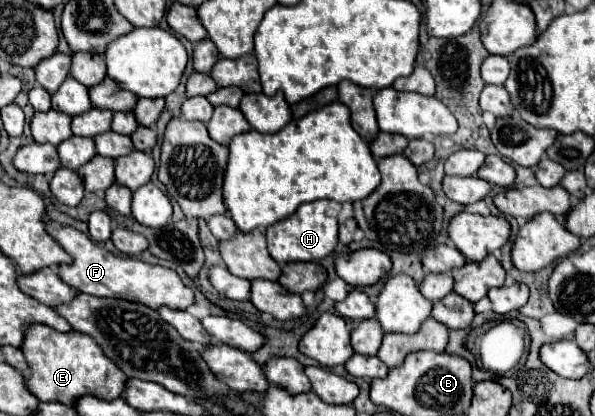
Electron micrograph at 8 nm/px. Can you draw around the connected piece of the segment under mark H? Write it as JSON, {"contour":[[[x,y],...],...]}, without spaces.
{"contour":[[[315,201],[315,203],[303,203],[291,219],[281,219],[273,227],[267,227],[267,249],[271,257],[279,263],[291,263],[291,261],[321,261],[329,253],[333,253],[337,241],[337,225],[341,205],[331,201]]]}

